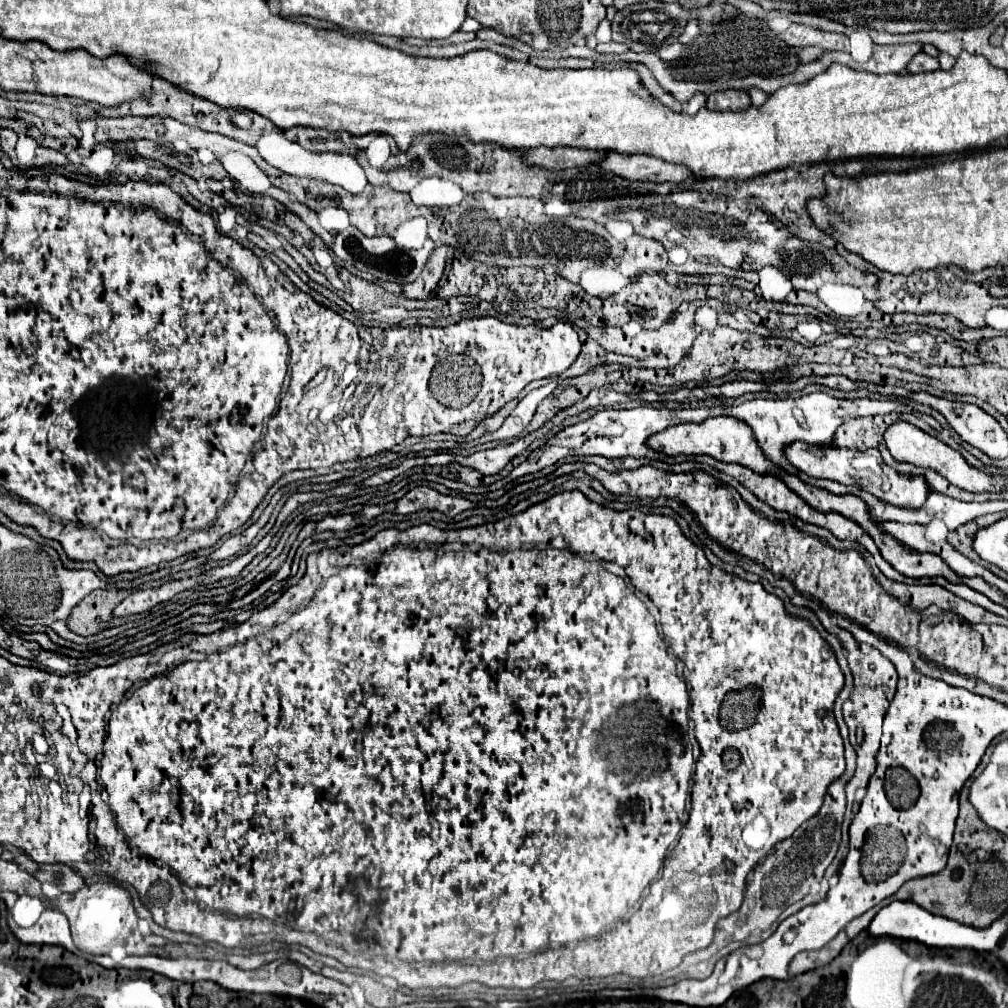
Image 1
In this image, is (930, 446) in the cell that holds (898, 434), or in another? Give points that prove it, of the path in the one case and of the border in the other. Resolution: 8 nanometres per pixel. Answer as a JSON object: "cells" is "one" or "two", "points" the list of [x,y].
{"cells":"one","points":[[915,451]]}

